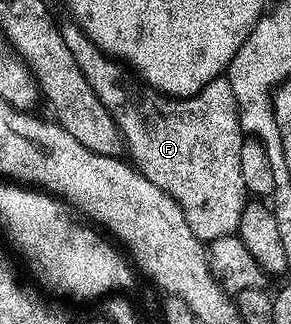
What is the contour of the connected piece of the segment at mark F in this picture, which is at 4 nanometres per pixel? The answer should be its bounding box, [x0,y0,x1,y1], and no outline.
[59,23,249,243]

